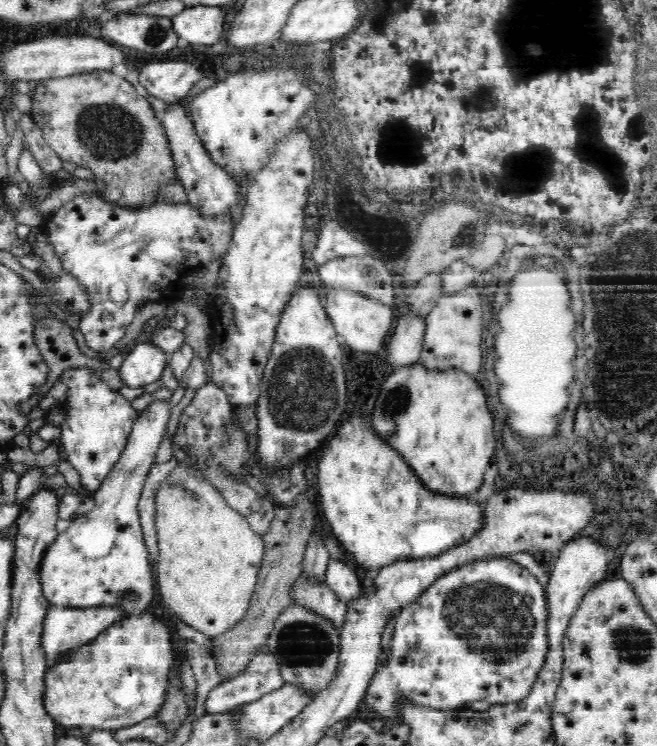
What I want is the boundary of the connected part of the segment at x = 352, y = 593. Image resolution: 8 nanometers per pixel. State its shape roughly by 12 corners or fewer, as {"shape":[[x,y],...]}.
{"shape":[[330,558],[324,582],[337,600],[350,604],[367,588],[362,579]]}

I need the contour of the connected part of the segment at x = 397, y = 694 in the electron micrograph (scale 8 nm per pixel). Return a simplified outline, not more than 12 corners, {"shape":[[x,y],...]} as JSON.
{"shape":[[510,560],[462,564],[399,610],[366,706],[526,698],[548,601]]}

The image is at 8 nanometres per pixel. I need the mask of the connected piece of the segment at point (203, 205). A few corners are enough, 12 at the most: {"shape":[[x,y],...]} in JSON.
{"shape":[[185,103],[157,114],[189,203],[228,216],[242,184],[209,158]]}

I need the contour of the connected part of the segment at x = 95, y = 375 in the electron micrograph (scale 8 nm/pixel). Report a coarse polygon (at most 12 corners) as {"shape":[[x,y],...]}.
{"shape":[[74,367],[59,380],[68,462],[98,492],[123,457],[139,412]]}

